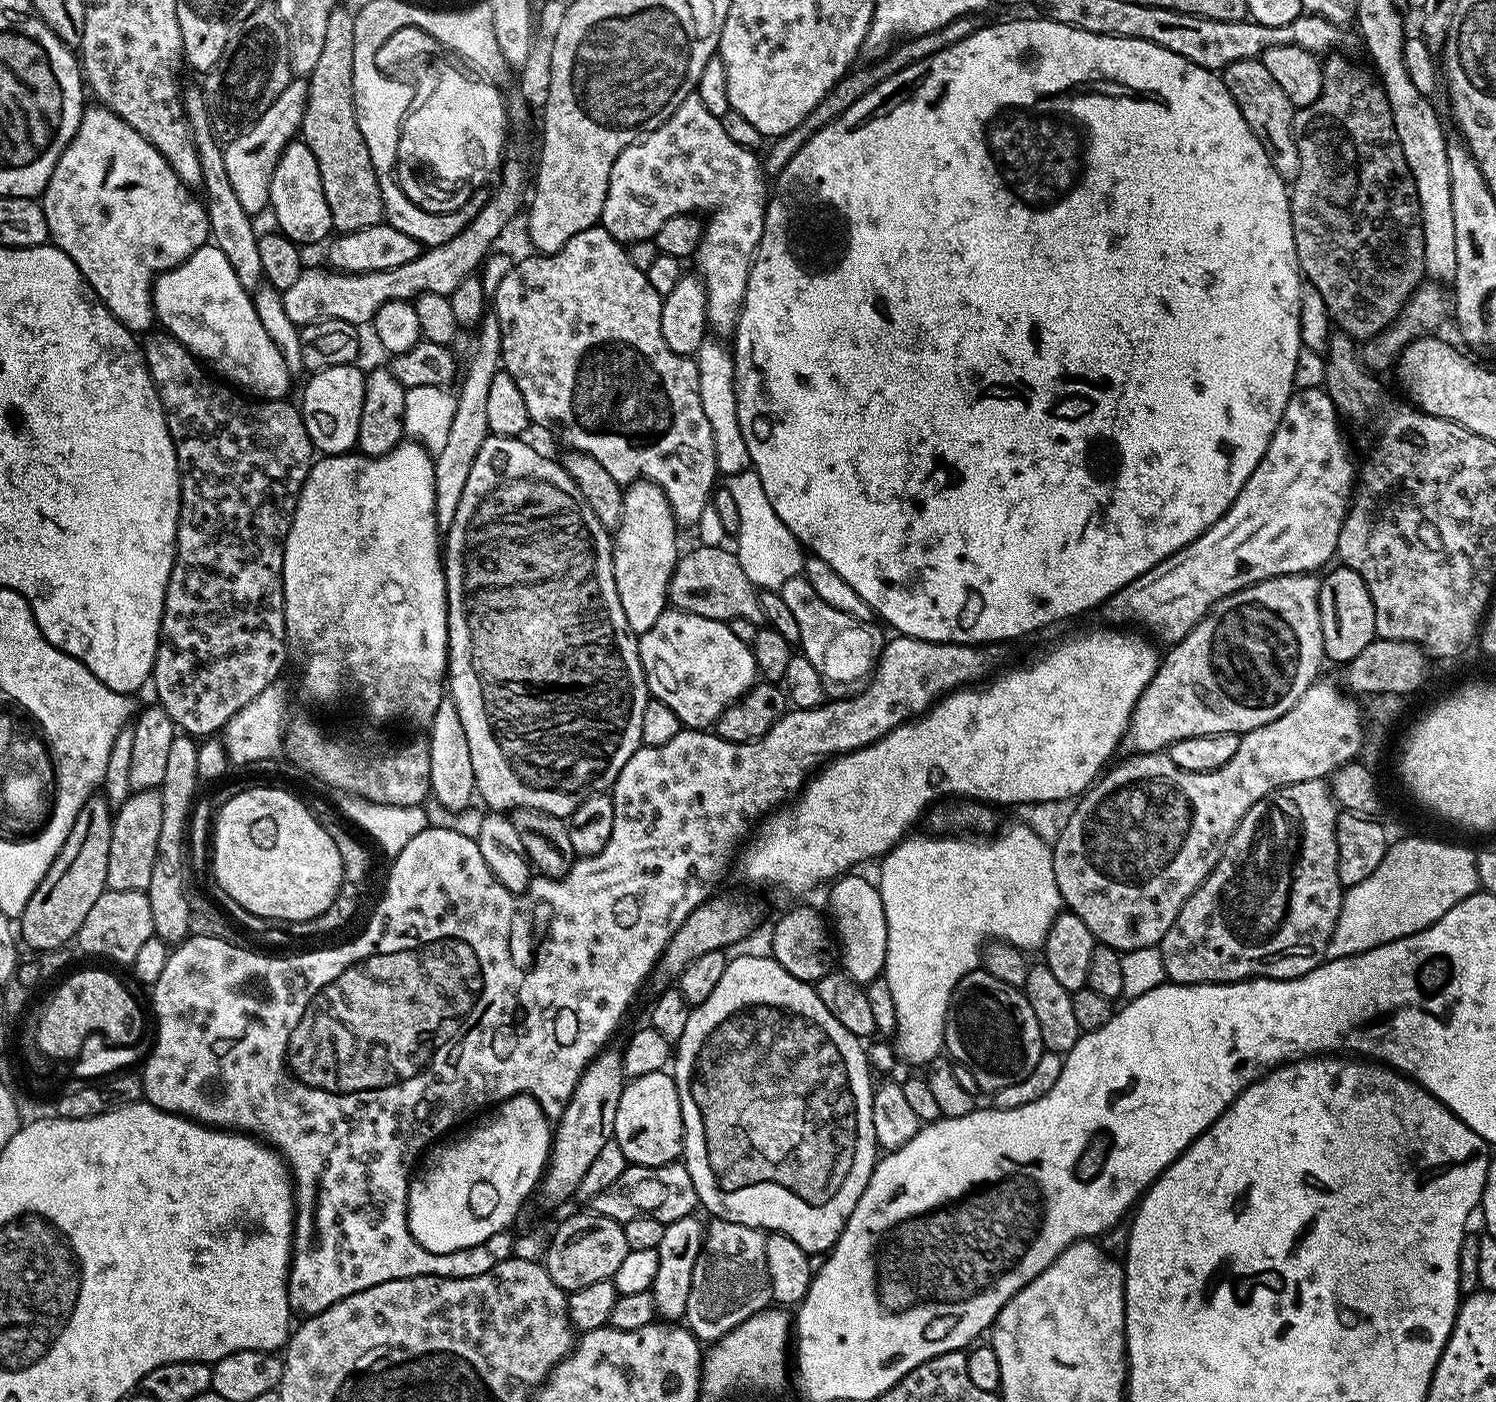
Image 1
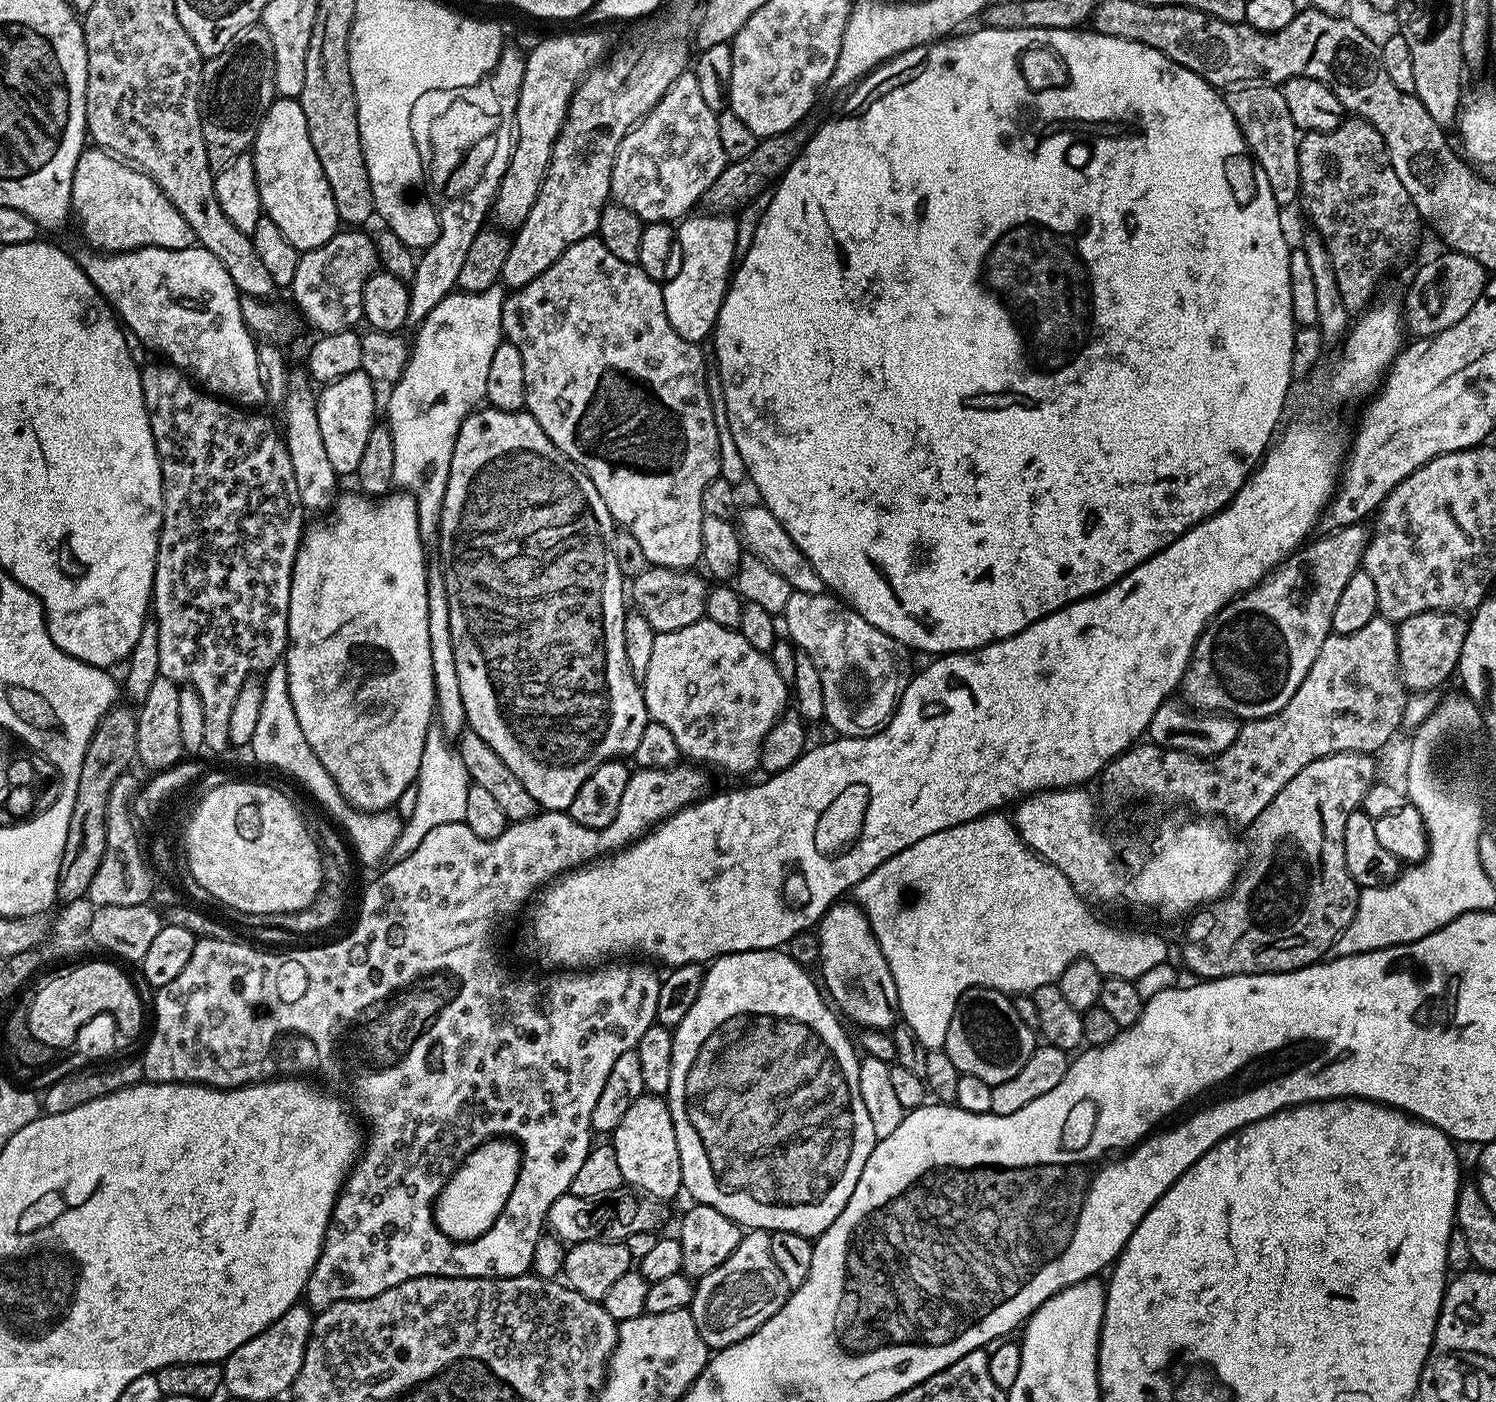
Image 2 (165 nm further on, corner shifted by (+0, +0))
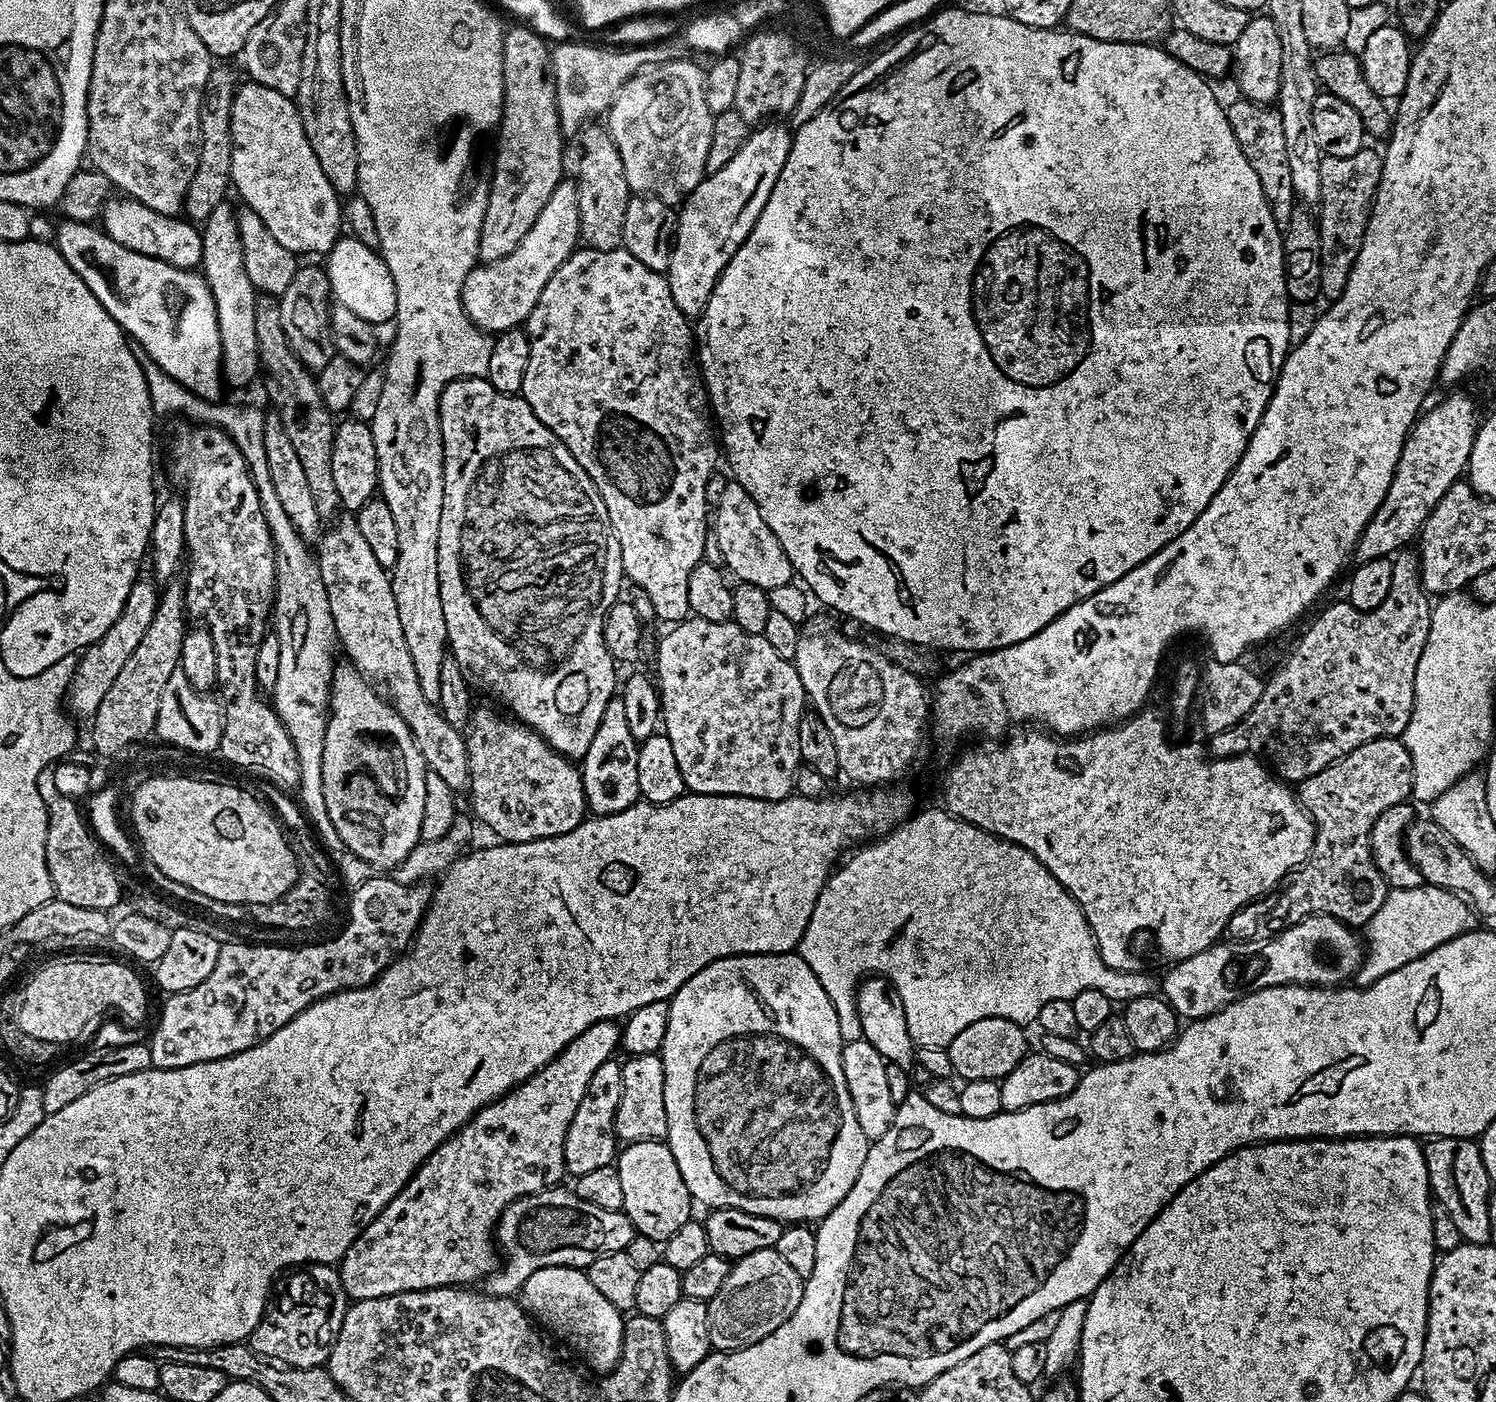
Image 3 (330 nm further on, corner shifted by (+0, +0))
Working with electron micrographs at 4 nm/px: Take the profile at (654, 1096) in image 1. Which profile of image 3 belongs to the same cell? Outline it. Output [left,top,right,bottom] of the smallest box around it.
[614,1140,693,1242]

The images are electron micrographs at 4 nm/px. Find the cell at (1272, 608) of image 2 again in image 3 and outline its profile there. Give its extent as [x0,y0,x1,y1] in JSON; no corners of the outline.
[1354,390,1478,561]

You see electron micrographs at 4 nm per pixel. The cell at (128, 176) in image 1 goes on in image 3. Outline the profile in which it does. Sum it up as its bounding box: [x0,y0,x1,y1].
[102,198,202,268]

